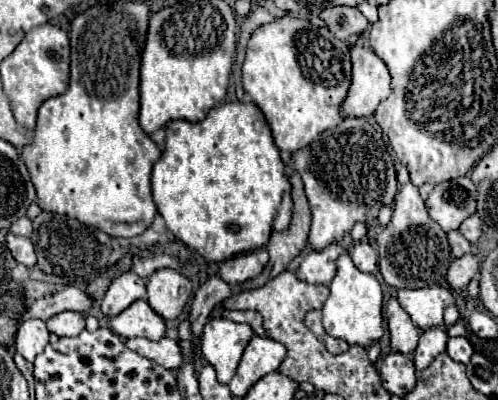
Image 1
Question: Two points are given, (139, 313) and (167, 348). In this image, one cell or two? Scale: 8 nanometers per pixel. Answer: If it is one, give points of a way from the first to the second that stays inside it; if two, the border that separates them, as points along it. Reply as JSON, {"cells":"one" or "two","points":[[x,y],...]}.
{"cells":"two","points":[[125,339],[144,337],[148,338],[148,340],[156,341],[160,340],[160,338],[163,338],[165,336]]}

